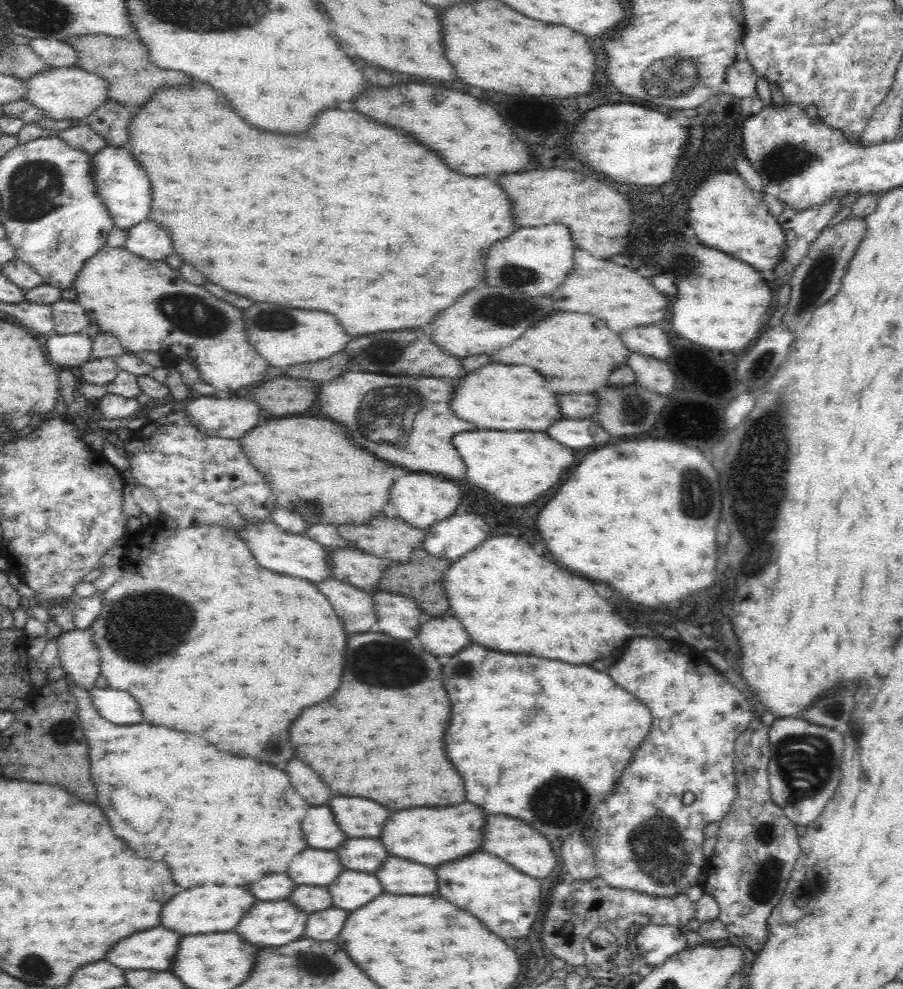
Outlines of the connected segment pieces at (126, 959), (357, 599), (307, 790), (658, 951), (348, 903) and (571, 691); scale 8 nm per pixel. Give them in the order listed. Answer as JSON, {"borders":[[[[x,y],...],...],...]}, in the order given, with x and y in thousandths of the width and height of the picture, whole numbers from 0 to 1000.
{"borders":[[[[171,936],[135,948],[135,952],[120,961],[117,971],[137,981],[186,981],[197,961],[197,952],[197,944],[182,936]]],[[[361,584],[350,588],[357,602],[361,602],[374,625],[383,635],[383,641],[396,641],[413,637],[416,620],[412,600],[393,595],[370,584]]],[[[321,768],[315,779],[321,785],[321,793],[332,801],[334,807],[339,807],[343,815],[357,815],[363,811],[363,797],[346,779],[341,779],[339,772],[334,772],[332,768]]],[[[740,934],[711,936],[699,953],[701,961],[713,968],[713,975],[721,978],[733,976],[742,967],[761,959],[757,939]]],[[[380,879],[363,896],[368,915],[373,919],[394,920],[423,904],[423,896],[414,883]]],[[[518,653],[497,665],[498,669],[492,671],[489,675],[489,690],[501,714],[498,734],[492,740],[492,752],[494,752],[494,762],[498,770],[505,775],[507,783],[514,789],[516,809],[527,815],[534,815],[538,823],[560,823],[567,827],[576,827],[601,844],[614,843],[614,845],[627,847],[636,839],[651,839],[660,813],[664,813],[673,805],[673,801],[680,799],[687,783],[700,768],[700,760],[707,756],[709,748],[718,742],[720,730],[722,730],[720,718],[709,708],[704,708],[702,704],[691,700],[687,694],[682,694],[673,681],[660,679],[658,675],[651,675],[651,673],[633,673],[618,667],[602,667],[602,665],[578,663],[578,661],[554,661],[534,653]]]]}

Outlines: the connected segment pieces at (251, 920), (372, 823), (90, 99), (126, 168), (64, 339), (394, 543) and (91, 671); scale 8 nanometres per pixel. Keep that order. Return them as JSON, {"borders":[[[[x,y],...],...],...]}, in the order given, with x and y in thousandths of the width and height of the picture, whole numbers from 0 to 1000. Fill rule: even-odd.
{"borders":[[[[316,909],[283,912],[268,926],[261,942],[281,957],[315,957],[336,946],[341,925]]],[[[372,805],[365,809],[365,819],[377,839],[388,847],[416,847],[430,827],[425,815],[403,807]]],[[[55,68],[47,73],[40,73],[33,79],[24,80],[29,95],[24,101],[47,111],[48,119],[58,122],[75,121],[83,124],[92,124],[106,109],[120,101],[117,99],[117,82],[106,75],[87,70],[86,68]]],[[[117,147],[113,152],[100,156],[100,165],[102,165],[102,181],[106,189],[106,197],[113,201],[117,208],[120,217],[124,220],[125,229],[134,232],[143,232],[151,229],[163,220],[166,214],[166,204],[168,204],[168,195],[166,195],[166,183],[164,178],[155,172],[155,168],[146,162],[140,151]]],[[[95,337],[55,338],[49,343],[51,362],[68,371],[89,370],[100,362],[102,342]]],[[[424,520],[413,521],[408,529],[396,530],[396,532],[374,532],[374,540],[390,555],[404,557],[422,564],[427,569],[439,570],[449,568],[454,564],[454,558],[466,553],[470,546],[470,537],[458,534],[450,529],[445,524],[429,524]]],[[[100,636],[69,639],[61,645],[64,654],[64,672],[71,678],[69,686],[80,694],[99,699],[110,683],[109,656],[102,648]]]]}

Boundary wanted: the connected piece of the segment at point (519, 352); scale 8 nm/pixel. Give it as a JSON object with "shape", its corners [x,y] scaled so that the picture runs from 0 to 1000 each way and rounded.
{"shape":[[[618,315],[594,326],[583,334],[565,352],[543,356],[543,366],[549,368],[585,368],[605,380],[605,388],[611,390],[614,398],[640,398],[653,396],[671,388],[676,374],[695,364],[695,352],[689,350],[684,338],[680,338],[671,326],[653,317]]]}

